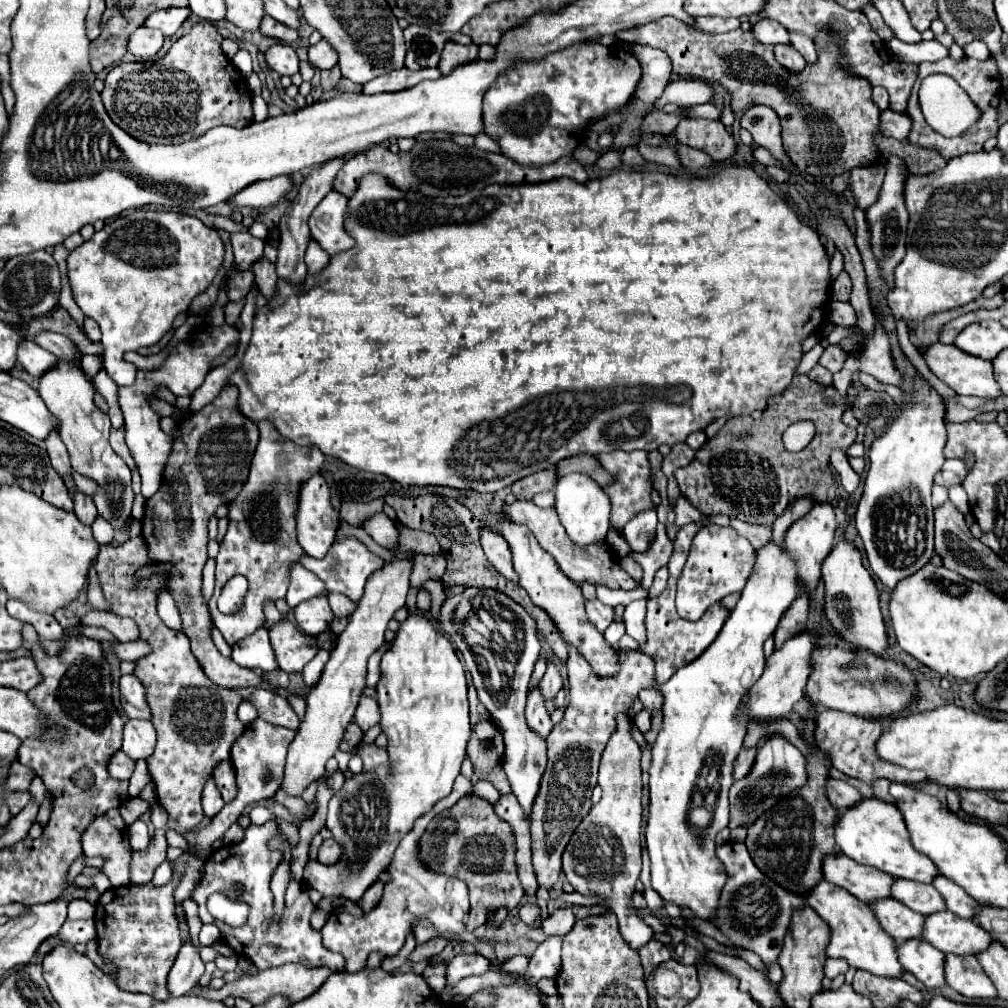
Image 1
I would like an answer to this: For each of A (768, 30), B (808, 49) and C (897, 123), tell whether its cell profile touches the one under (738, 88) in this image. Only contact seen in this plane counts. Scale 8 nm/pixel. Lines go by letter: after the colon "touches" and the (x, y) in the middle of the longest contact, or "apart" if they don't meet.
A: touches (762, 42)
B: touches (815, 50)
C: touches (878, 123)

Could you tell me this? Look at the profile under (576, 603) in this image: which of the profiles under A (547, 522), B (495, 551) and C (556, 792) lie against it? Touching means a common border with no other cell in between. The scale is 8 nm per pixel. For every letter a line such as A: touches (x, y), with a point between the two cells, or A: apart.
A: touches (542, 547)
B: touches (510, 553)
C: touches (591, 665)

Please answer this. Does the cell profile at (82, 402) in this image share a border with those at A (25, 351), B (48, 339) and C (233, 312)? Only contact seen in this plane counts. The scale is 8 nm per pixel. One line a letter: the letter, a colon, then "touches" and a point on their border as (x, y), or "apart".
A: touches (48, 368)
B: touches (68, 358)
C: apart

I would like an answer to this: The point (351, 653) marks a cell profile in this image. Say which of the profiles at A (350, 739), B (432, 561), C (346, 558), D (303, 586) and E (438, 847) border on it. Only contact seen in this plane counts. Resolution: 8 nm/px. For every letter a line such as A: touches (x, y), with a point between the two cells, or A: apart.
A: touches (343, 734)
B: touches (411, 572)
C: touches (367, 579)
D: apart
E: apart

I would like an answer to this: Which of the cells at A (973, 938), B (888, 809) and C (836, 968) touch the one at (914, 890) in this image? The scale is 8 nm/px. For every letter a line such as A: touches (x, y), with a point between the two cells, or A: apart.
A: touches (936, 912)
B: touches (912, 881)
C: apart

